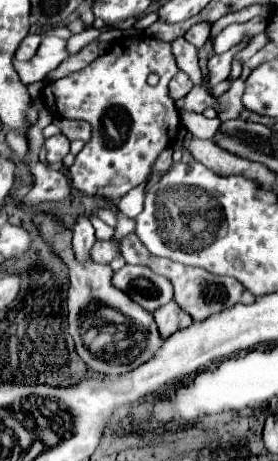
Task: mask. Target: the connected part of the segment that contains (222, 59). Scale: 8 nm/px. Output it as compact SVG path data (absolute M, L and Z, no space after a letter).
M247 35L241 43L237 43L235 47L231 47L231 49L229 49L229 51L225 51L225 53L215 55L215 57L209 61L209 85L211 85L211 87L213 87L213 85L217 85L217 83L221 83L223 79L227 79L227 77L229 77L233 57L235 57L241 49L245 49L249 41L251 41L251 37Z

